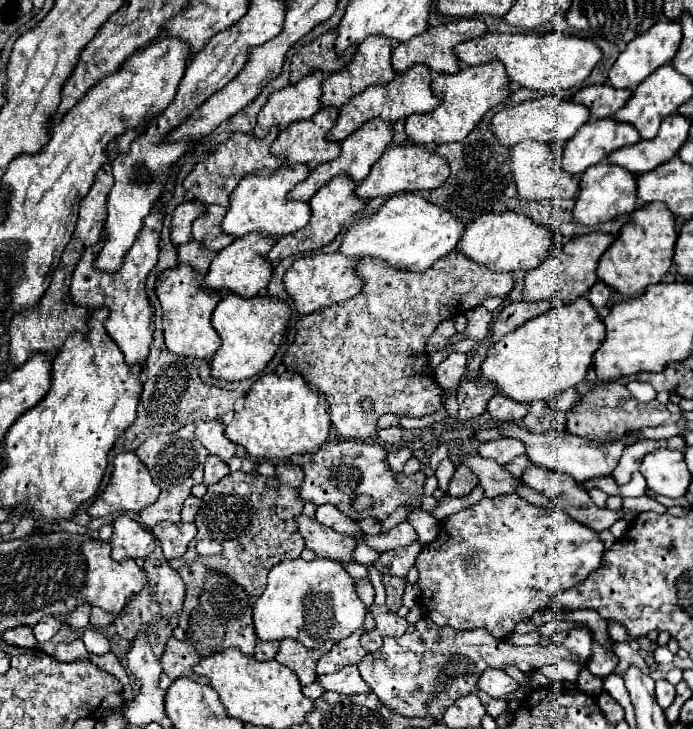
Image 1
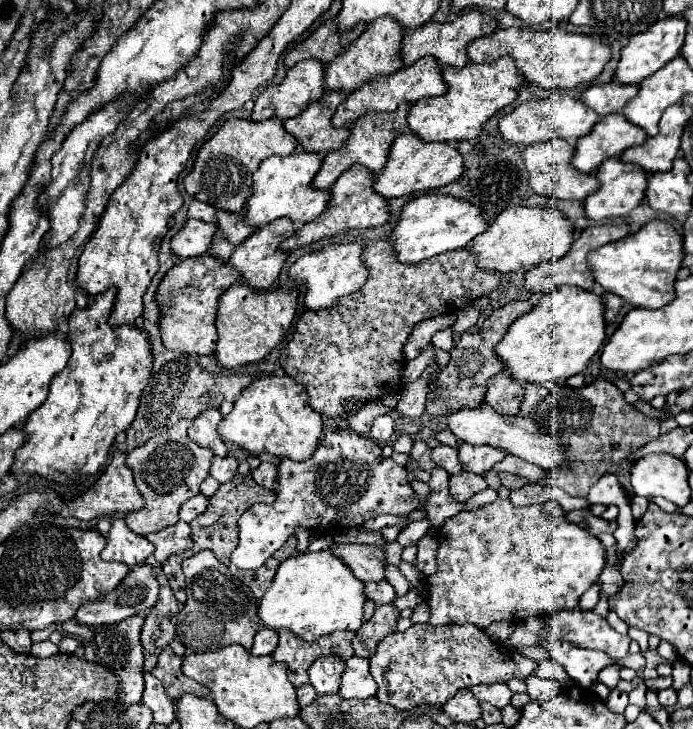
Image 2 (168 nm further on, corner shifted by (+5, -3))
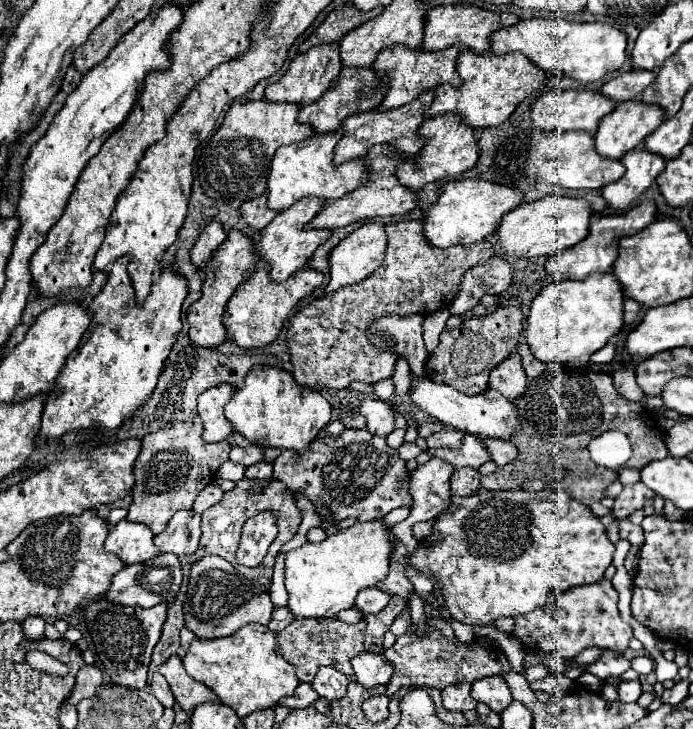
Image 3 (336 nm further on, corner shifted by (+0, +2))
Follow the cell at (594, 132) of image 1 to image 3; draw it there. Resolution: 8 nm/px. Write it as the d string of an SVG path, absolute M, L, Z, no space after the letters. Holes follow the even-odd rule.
M640 99L618 103L610 115L604 115L596 133L596 151L608 159L622 159L624 153L638 147L660 123L664 121L664 111L658 105L642 103Z

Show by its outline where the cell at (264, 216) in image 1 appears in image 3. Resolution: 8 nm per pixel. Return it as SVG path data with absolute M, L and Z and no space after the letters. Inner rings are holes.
M332 131L330 135L314 133L312 137L300 143L282 145L272 159L268 175L268 207L274 211L284 211L298 199L308 195L316 195L322 199L340 199L342 195L360 187L366 175L370 173L370 167L364 159L352 159L342 165L334 163L334 147L342 135L342 131Z

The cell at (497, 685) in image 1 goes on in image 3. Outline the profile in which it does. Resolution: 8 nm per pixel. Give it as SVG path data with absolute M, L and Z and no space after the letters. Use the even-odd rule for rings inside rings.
M492 675L492 677L482 677L476 679L472 683L472 697L484 705L488 705L492 711L500 713L504 707L510 705L512 695L510 689L504 681L504 677L500 675Z

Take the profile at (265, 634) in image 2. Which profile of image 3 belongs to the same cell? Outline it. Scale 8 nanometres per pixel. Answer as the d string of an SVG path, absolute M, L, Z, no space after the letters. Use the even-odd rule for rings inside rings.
M274 609L274 613L272 613L272 621L270 621L268 629L274 631L274 633L276 633L276 631L282 631L282 629L288 627L294 619L296 619L296 617L290 615L288 609Z

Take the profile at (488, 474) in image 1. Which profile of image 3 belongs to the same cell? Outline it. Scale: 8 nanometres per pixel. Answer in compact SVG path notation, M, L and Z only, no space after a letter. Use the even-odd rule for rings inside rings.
M440 429L438 433L432 433L426 443L428 449L436 449L436 447L458 447L458 439L462 439L462 431L454 431L454 429Z

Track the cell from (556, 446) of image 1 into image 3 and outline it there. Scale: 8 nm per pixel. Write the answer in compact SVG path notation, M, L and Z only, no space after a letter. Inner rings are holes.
M412 375L410 397L422 411L430 413L440 423L460 429L464 433L472 433L472 435L480 435L480 437L510 439L514 435L514 431L518 429L516 407L494 389L486 389L484 393L478 393L478 395L466 395L446 383L436 383L430 377L414 377Z

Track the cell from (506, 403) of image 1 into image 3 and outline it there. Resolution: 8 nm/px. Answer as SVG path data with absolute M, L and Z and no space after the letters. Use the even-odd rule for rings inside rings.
M514 351L506 361L490 371L490 387L500 391L506 399L514 401L526 389L526 373L522 369L522 357Z

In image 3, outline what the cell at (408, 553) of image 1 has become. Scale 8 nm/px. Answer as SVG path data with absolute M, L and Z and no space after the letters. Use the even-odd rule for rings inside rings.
M372 587L372 589L364 589L364 591L358 593L354 609L362 611L362 615L370 615L370 613L382 611L388 605L388 601L390 601L390 595L388 593Z

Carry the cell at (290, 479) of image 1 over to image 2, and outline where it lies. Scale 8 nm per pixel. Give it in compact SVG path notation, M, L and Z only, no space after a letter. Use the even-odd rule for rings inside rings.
M261 462L261 466L257 470L251 472L253 480L267 488L267 490L273 490L277 488L277 464L271 464L271 462Z

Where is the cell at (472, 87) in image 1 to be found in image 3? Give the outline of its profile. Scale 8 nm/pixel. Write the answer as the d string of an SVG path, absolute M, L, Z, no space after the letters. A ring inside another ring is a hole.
M468 49L462 51L458 57L458 71L462 77L462 85L460 87L454 87L450 83L438 85L436 99L424 113L426 117L460 113L466 125L472 125L476 129L494 127L504 123L514 113L518 103L522 103L528 95L540 91L546 81L546 71L532 65L532 61L528 61L522 53L508 53L504 57L498 57L494 53L478 55Z

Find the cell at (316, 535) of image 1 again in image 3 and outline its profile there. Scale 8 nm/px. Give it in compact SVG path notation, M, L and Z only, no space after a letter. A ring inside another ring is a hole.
M398 541L390 559L390 573L384 581L380 581L376 587L380 591L386 591L390 595L398 595L402 599L410 597L410 591L414 591L414 585L410 583L410 579L404 573L406 567L406 557L408 557L408 549Z

